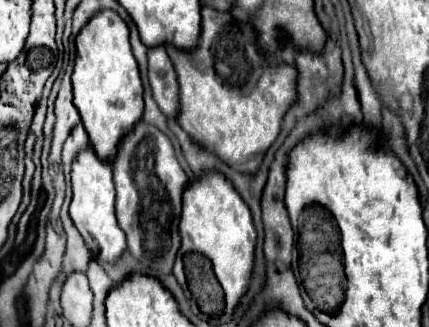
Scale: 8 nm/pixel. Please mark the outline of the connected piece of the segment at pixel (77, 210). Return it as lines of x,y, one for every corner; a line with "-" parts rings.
85,147
77,153
73,165
71,165
71,187
73,187
73,199
69,207
69,215
83,235
85,243
89,245
93,255
101,255
105,261
115,261
125,249
125,235
119,229
117,217
115,217
115,187
111,179
111,163
103,161
95,155
93,147

